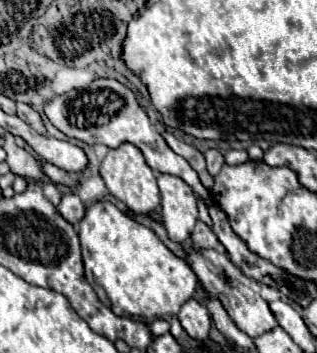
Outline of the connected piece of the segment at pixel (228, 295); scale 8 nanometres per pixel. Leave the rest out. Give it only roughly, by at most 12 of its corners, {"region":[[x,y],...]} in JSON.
{"region":[[225,253],[187,257],[201,287],[219,297],[249,337],[277,327],[261,287]]}

